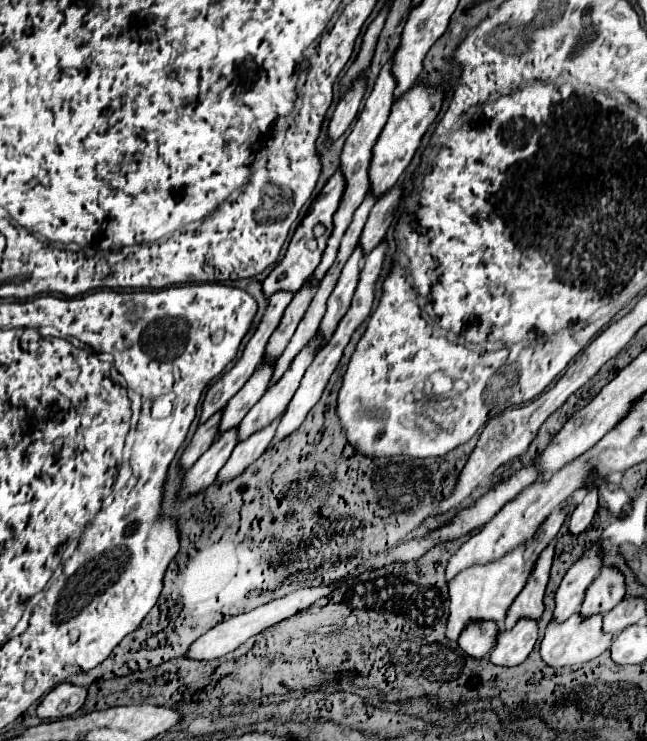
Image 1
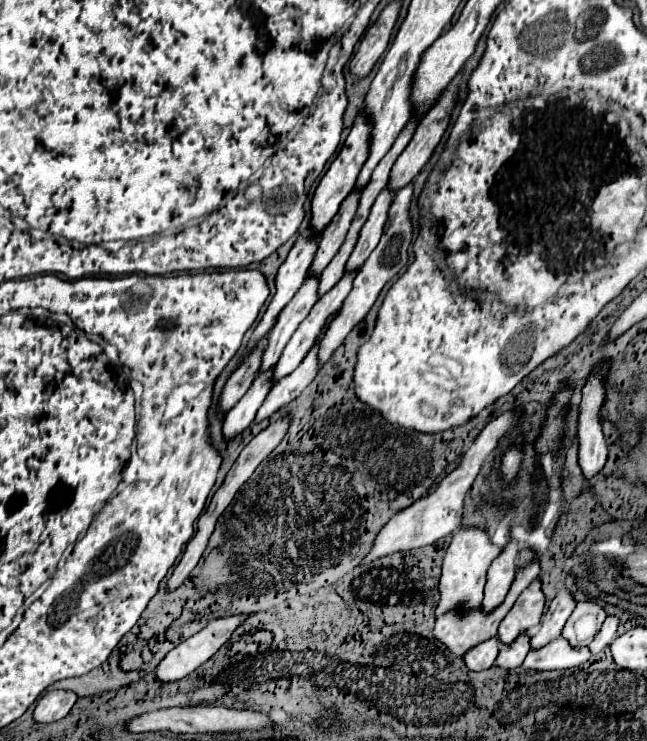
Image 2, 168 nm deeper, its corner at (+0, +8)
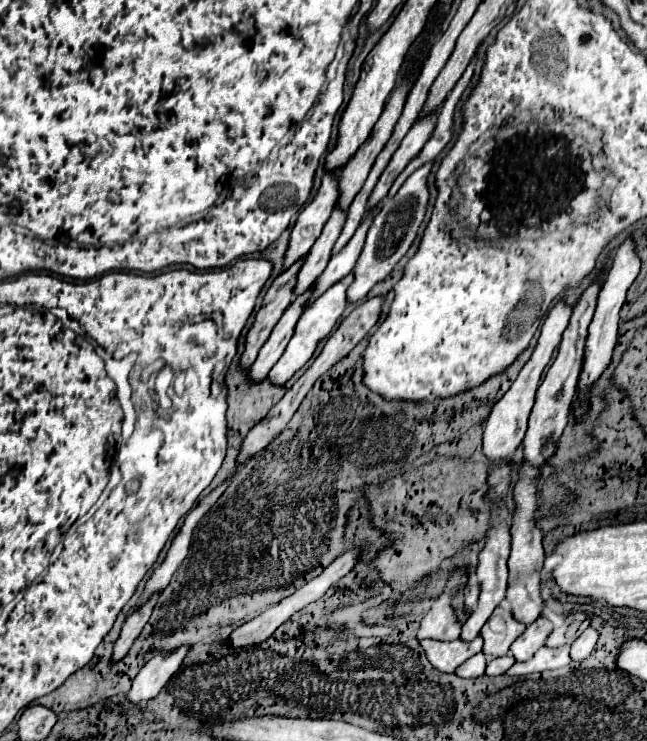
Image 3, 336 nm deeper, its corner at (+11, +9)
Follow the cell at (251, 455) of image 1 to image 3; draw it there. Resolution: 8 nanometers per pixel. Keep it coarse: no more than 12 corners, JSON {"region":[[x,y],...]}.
{"region":[[354,274],[332,286],[298,320],[286,352],[270,370],[282,386],[330,336]]}

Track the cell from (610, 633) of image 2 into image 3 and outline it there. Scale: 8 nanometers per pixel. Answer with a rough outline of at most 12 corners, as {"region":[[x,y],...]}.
{"region":[[586,628],[572,644],[570,658],[584,660],[596,646],[598,632]]}

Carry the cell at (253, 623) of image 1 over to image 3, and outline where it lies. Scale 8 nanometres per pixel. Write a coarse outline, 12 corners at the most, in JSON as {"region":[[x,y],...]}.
{"region":[[188,646],[156,654],[134,678],[132,704],[158,696]]}

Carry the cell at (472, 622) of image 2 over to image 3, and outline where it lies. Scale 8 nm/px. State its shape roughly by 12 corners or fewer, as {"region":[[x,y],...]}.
{"region":[[420,642],[430,664],[446,674],[482,652],[476,642]]}

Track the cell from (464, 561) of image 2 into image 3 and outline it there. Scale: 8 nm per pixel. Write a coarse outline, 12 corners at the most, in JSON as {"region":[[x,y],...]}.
{"region":[[464,570],[450,576],[444,592],[422,618],[418,640],[452,642],[460,624],[452,596],[466,586]]}

